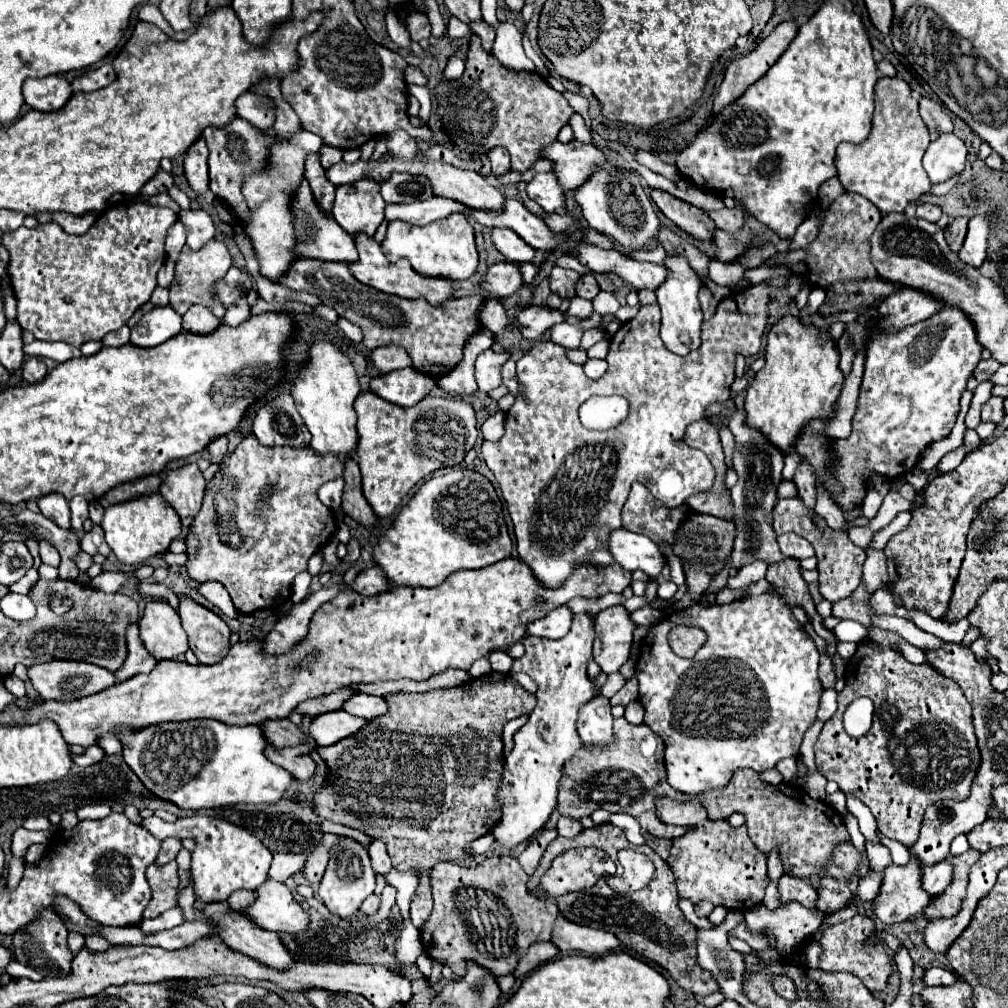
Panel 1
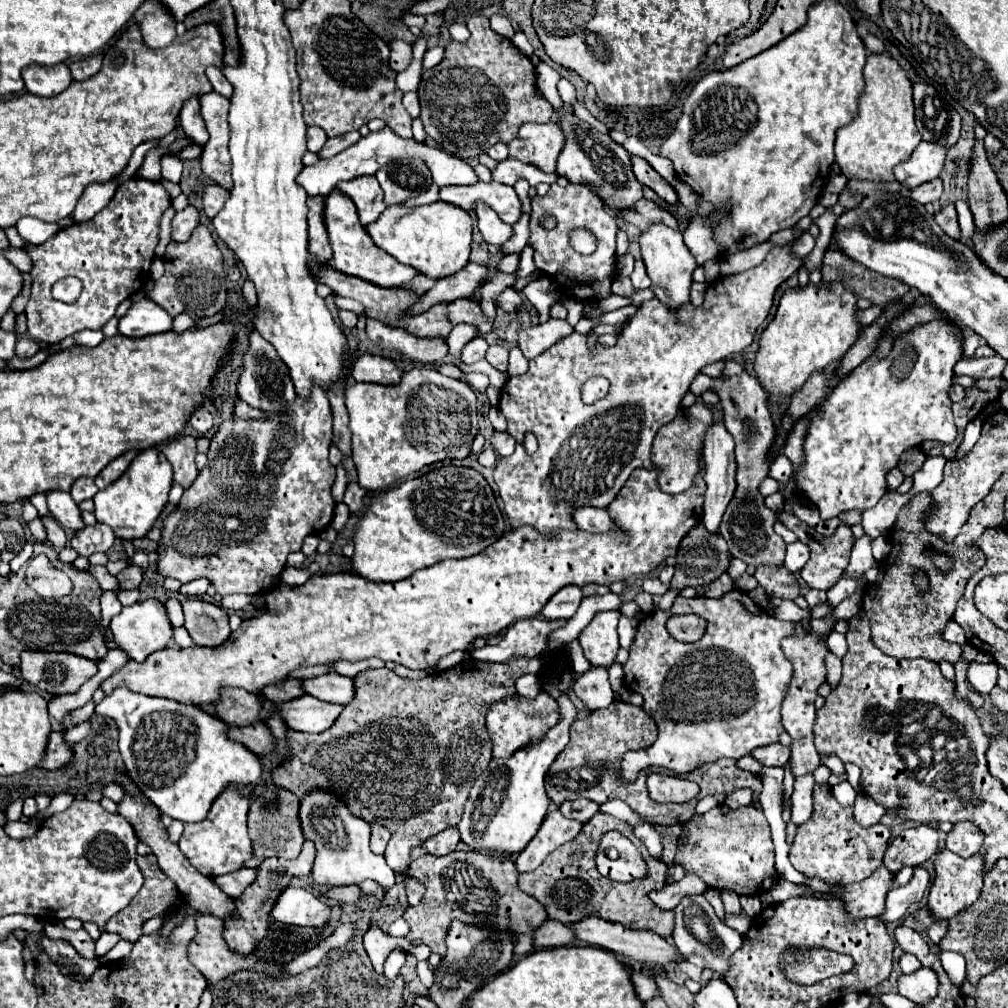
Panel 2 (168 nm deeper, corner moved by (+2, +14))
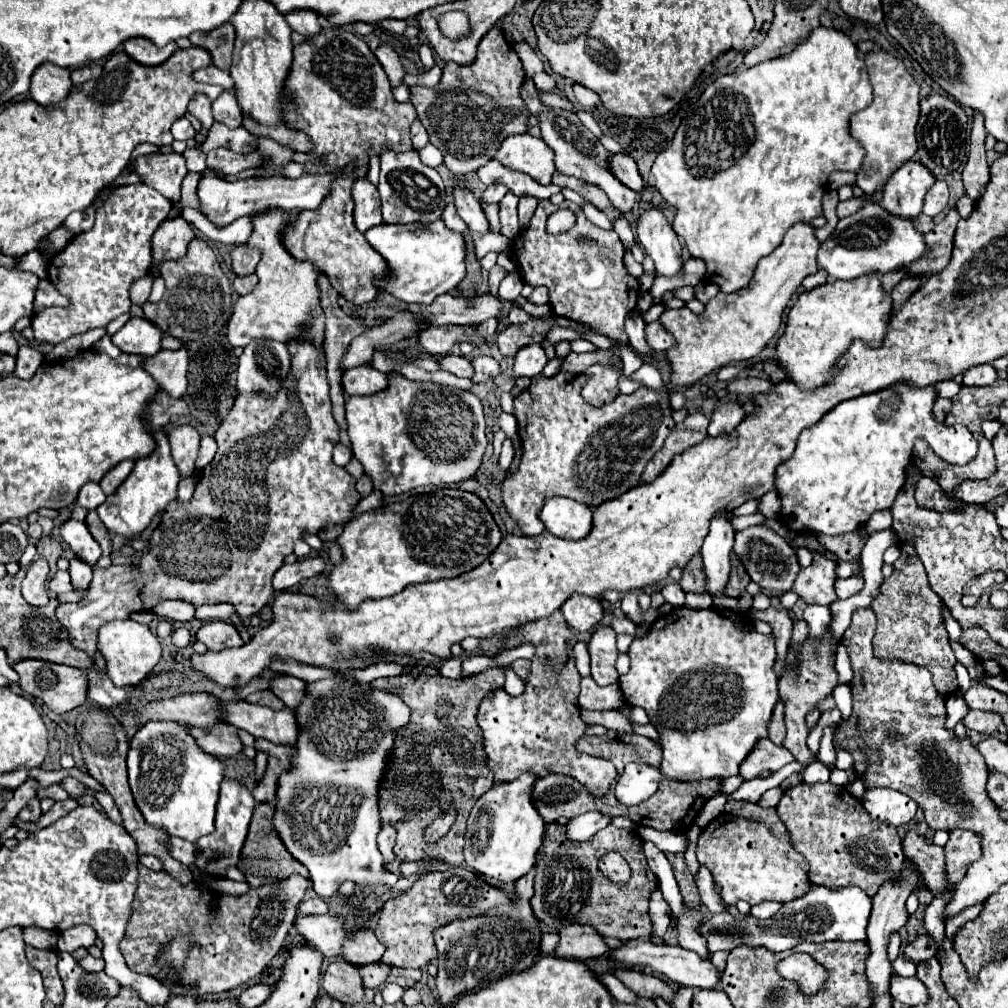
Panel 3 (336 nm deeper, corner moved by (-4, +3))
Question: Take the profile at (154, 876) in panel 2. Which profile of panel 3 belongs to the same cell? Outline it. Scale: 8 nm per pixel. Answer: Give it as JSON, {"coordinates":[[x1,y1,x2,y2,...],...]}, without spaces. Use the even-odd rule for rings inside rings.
{"coordinates":[[139,864,139,886,135,890,131,920,127,922,119,950,133,972,149,974,159,980,175,974,179,980,173,994,177,996,179,992,187,992,187,988,197,998,237,988,261,974,269,960,283,948,307,886,307,878,291,876,257,890,247,890,241,896,229,896,215,894,197,880,191,880,191,884,179,884,163,870,153,872],[181,936,193,940,193,948,187,954,183,968,173,972,169,966,159,966,157,962,163,948]]}

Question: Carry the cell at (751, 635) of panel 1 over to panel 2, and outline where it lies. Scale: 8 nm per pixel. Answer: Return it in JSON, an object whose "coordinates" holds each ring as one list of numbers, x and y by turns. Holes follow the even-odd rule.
{"coordinates":[[733,589,719,599,687,599,677,595,669,611,653,611,651,615,647,613,639,621,637,635,629,649,629,659,623,667,623,683,625,689,643,695,643,709,655,719,659,737,649,749,641,753,625,753,621,763,623,777,633,779,637,777,637,771,651,765,665,767,675,775,683,775,701,767,703,763,717,761,721,757,741,759,757,747,777,743,779,735,785,733,785,729,781,729,781,701,785,699,785,689,789,689,789,681,793,677,793,665,785,657,781,641,791,637,795,627,797,623,781,621,757,607,753,599,739,589],[673,613,695,613,707,619,705,635,693,645,679,645,679,641,675,641,665,631,665,621]]}

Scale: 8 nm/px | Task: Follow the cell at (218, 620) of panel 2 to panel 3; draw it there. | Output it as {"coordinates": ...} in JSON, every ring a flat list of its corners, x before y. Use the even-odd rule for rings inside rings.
{"coordinates":[[215,620,215,622,205,622,195,636,197,636,197,640,203,642,211,652,221,652,221,650,225,650,225,648,233,648,233,646,243,646,243,644,245,644,233,624,229,624,229,622,219,622,219,620]]}

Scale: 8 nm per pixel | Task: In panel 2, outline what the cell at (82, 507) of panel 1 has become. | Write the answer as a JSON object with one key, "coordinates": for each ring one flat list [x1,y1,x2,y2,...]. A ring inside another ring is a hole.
{"coordinates":[[81,477,81,479,77,479,77,481,73,483,73,487,71,487,71,497,73,497,75,503,81,503,81,501,85,501,85,499,91,499,97,491,99,491,99,489,97,489,97,485,93,485,93,479]]}

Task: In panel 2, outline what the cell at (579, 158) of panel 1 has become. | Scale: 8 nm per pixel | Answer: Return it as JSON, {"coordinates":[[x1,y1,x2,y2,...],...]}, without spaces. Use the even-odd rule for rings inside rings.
{"coordinates":[[525,123,509,145,509,157,537,165,545,173,555,173,557,157,565,147,565,135,557,123]]}

